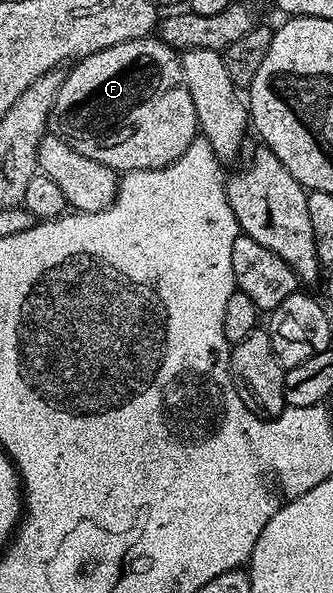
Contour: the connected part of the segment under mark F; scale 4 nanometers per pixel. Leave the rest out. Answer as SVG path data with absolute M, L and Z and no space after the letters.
M148 37L145 39L134 39L125 41L121 45L113 45L109 49L101 49L92 55L86 55L84 59L78 60L63 76L63 84L57 93L57 101L53 101L53 109L49 113L47 126L50 134L56 135L69 149L81 153L85 157L93 157L93 161L101 161L101 165L109 165L117 173L126 173L129 171L144 171L145 169L157 169L177 161L185 149L197 138L199 131L199 122L197 113L193 109L193 97L189 97L189 89L183 80L183 70L179 64L179 55L172 48L168 47L162 39L158 37Z

